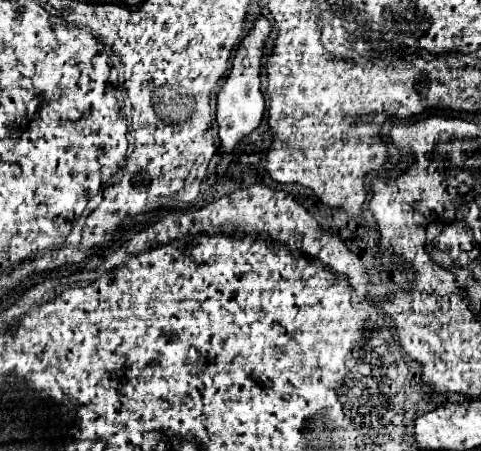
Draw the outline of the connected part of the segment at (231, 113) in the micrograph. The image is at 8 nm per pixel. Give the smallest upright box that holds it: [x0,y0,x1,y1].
[217,17,271,153]

